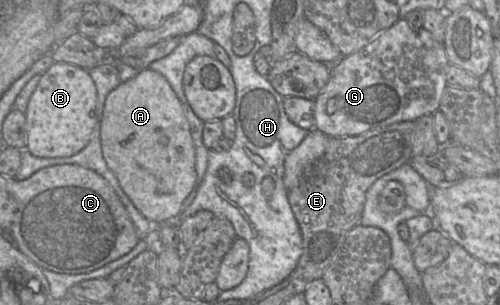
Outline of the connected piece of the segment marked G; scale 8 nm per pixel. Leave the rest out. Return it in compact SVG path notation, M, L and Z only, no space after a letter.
M400 18L365 47L331 65L328 83L314 99L315 129L328 137L350 137L391 124L416 121L439 111L442 95L448 86L450 66L443 43L436 41L424 28L415 29L406 18Z

